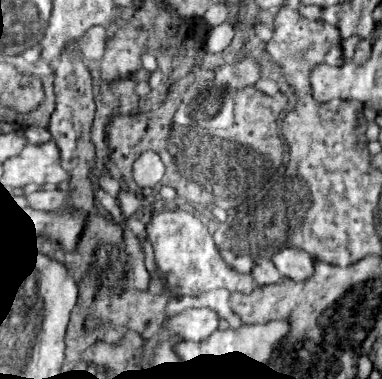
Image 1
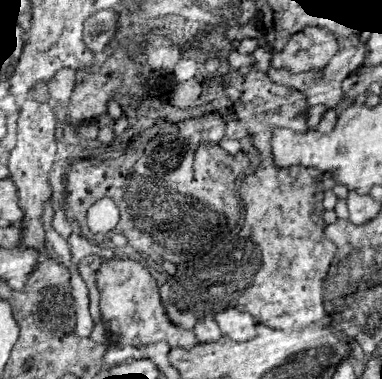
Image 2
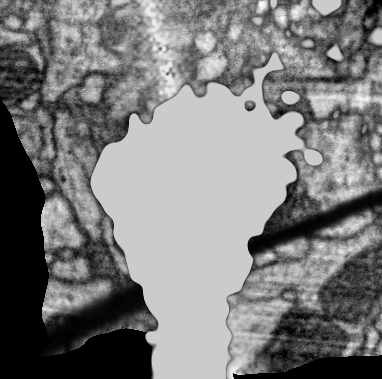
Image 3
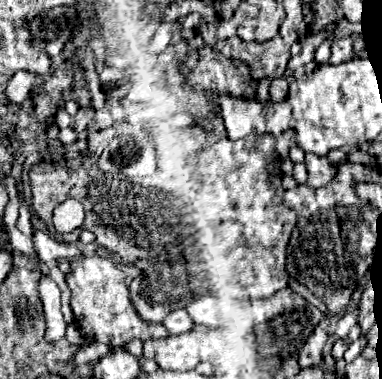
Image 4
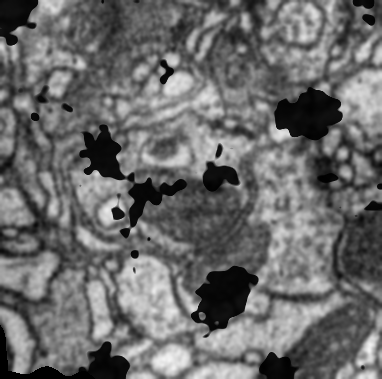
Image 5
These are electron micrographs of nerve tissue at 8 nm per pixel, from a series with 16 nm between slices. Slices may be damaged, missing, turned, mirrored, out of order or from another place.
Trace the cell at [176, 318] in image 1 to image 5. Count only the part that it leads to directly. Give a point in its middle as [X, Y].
[175, 358]

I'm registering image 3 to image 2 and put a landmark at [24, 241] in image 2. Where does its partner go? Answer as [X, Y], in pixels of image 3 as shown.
[95, 272]

